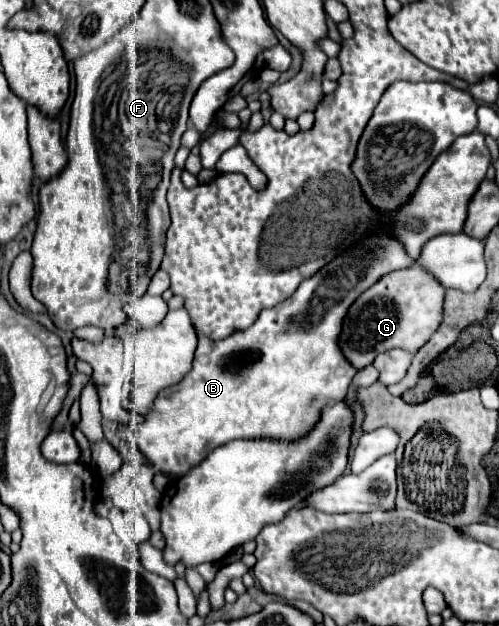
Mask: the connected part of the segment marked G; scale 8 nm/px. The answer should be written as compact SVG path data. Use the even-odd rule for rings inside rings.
M407 267L381 277L349 307L339 335L339 347L355 369L373 363L377 353L405 349L415 353L435 333L443 319L445 289L421 267Z

